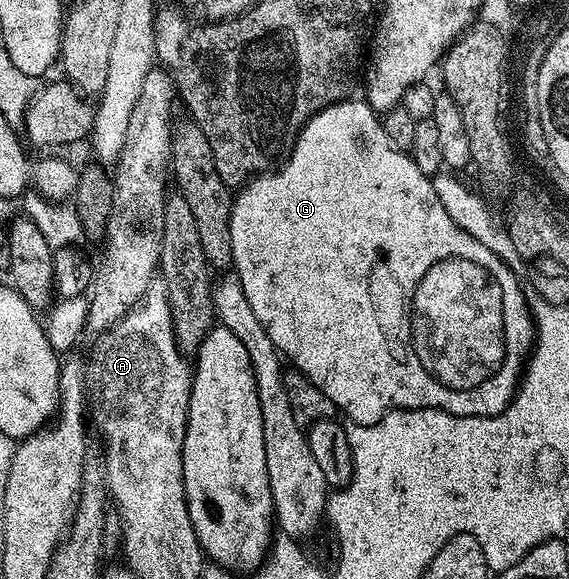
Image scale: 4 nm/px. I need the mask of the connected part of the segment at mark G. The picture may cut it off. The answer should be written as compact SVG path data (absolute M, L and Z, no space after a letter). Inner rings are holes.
M348 99L348 100L346 100L346 101L338 101L338 102L337 102L337 104L335 104L335 105L326 105L326 107L324 107L324 108L323 108L323 109L322 109L322 110L321 110L321 112L320 112L320 113L314 113L314 114L313 114L313 116L311 116L311 118L309 118L309 120L308 120L308 121L306 121L306 122L305 122L305 124L303 124L303 130L302 130L302 131L301 131L301 132L299 132L299 138L298 138L298 139L296 139L296 141L295 141L295 144L294 144L294 145L292 145L292 147L291 147L291 151L290 151L290 154L289 154L289 156L288 156L288 157L287 157L287 158L286 158L286 160L284 160L284 161L283 161L283 162L282 162L282 164L280 164L280 165L279 165L279 166L278 166L278 168L276 168L276 169L275 169L275 170L274 170L274 171L268 171L268 172L265 172L265 173L261 173L261 174L259 174L259 176L258 176L258 177L252 177L252 178L251 178L251 180L250 180L250 181L248 181L248 182L246 182L246 184L244 184L244 185L243 185L243 186L242 186L242 188L240 188L240 189L239 189L239 190L238 190L238 192L236 192L236 193L235 193L235 194L234 194L234 197L233 197L233 200L232 200L232 203L231 203L231 218L230 218L230 219L229 219L229 223L228 223L228 224L227 224L227 226L228 226L228 227L229 227L229 239L230 239L230 240L231 240L231 265L232 265L232 266L233 266L233 273L234 273L234 276L235 276L235 277L236 277L236 278L237 278L237 280L238 280L238 282L239 282L239 285L240 285L240 287L242 287L242 288L243 288L243 294L244 294L244 295L245 295L245 299L246 299L246 300L247 300L247 302L248 302L248 303L249 303L249 307L251 307L251 308L252 308L252 309L253 309L253 315L257 315L257 319L258 319L258 320L259 320L259 322L260 322L260 323L261 323L261 327L265 327L265 331L266 331L266 332L267 332L267 334L268 334L268 335L269 335L269 339L273 339L273 343L274 343L274 344L275 344L275 348L276 348L276 349L278 349L278 350L279 350L279 352L280 352L280 354L282 354L282 356L283 356L283 357L284 357L284 358L286 358L286 360L287 360L287 357L288 357L288 359L289 359L289 360L291 360L291 361L288 361L288 362L290 362L290 364L291 364L291 365L292 365L292 366L294 366L294 368L296 368L296 369L298 369L298 370L299 370L299 372L300 372L300 373L303 373L303 374L304 374L304 375L305 375L305 376L307 376L307 380L309 380L309 381L312 381L312 383L314 383L314 384L315 384L315 385L316 385L316 386L317 386L317 387L318 387L318 388L319 388L319 389L320 389L320 390L321 390L321 391L325 391L325 395L329 395L329 399L330 399L330 400L331 400L331 402L333 402L333 404L334 404L334 405L335 405L335 408L336 408L336 410L338 410L338 412L339 412L339 413L340 413L340 414L342 414L342 413L344 413L344 415L345 415L345 416L347 416L347 417L348 417L348 418L347 418L347 419L346 419L346 420L347 420L347 421L348 421L348 422L351 422L351 423L354 423L354 424L356 424L356 425L372 425L372 424L373 424L373 423L377 423L377 422L378 422L378 421L379 421L379 420L380 420L380 419L381 419L381 418L382 418L382 417L383 417L383 416L385 416L385 414L387 414L387 413L389 413L389 412L391 412L391 410L392 410L392 409L440 409L440 410L441 410L441 411L445 411L445 412L446 412L446 413L452 413L452 414L453 414L453 415L457 415L457 416L458 416L458 417L492 417L492 416L493 416L493 415L497 415L497 414L498 414L498 413L499 413L499 412L500 412L500 411L502 411L502 409L506 409L506 408L507 408L507 406L508 406L508 405L510 405L510 404L511 404L511 399L512 399L512 397L514 397L514 396L515 396L515 394L516 394L516 392L517 392L517 385L516 385L516 382L515 382L515 381L514 381L514 380L513 380L513 381L512 381L512 382L511 382L511 381L507 381L507 373L508 373L508 375L509 375L509 376L511 376L511 377L515 377L515 376L516 376L516 377L515 377L515 378L518 378L518 377L519 377L519 376L520 376L520 373L521 373L521 372L522 372L522 371L523 371L523 370L524 370L524 367L525 367L525 360L526 360L526 359L527 359L527 358L528 358L528 355L529 355L529 350L530 350L530 349L531 349L531 348L532 348L532 345L533 345L533 341L532 341L532 337L533 337L533 313L532 313L532 310L531 310L531 309L530 309L530 308L529 308L529 301L528 301L528 305L527 305L527 301L526 301L526 299L525 299L525 298L523 298L523 289L522 289L522 287L521 287L521 286L519 286L519 281L518 281L518 279L517 279L517 278L515 278L515 273L514 273L514 271L513 271L513 270L511 270L511 269L510 269L510 267L509 267L509 266L507 266L507 265L506 265L506 263L505 263L505 262L503 262L503 261L506 261L506 260L504 260L504 258L503 258L503 257L502 257L502 256L500 256L500 254L497 254L497 253L494 253L494 252L493 252L493 251L492 251L492 250L491 250L491 249L490 249L490 248L489 248L489 247L485 247L485 243L477 243L477 239L473 239L473 235L469 235L469 234L468 234L468 233L467 233L467 232L466 232L466 231L464 231L464 230L463 230L463 229L462 229L462 228L461 228L461 226L460 226L460 225L458 225L458 224L457 224L457 223L449 223L449 211L445 211L445 207L444 207L444 206L443 206L443 204L442 204L442 203L441 203L441 199L440 199L440 198L439 198L439 196L438 196L438 195L437 195L437 191L436 191L436 190L435 190L435 188L434 188L434 187L433 187L433 183L432 183L432 182L431 182L431 177L430 177L430 176L427 176L427 175L425 175L425 174L423 174L423 173L422 173L422 171L421 171L421 168L420 168L420 167L417 167L417 163L416 163L416 162L415 162L415 161L414 161L414 159L413 159L413 157L412 157L412 154L411 154L411 153L410 153L410 152L407 152L407 151L404 151L404 150L402 150L402 149L397 149L397 148L395 148L395 144L394 144L394 143L393 143L393 142L391 142L391 140L390 140L390 139L389 139L389 137L388 137L388 136L387 136L387 135L385 135L385 127L384 127L384 126L383 126L383 122L382 122L382 120L381 120L381 117L380 117L380 114L378 114L378 113L376 113L376 112L375 112L375 110L374 110L374 109L372 109L372 108L371 108L371 106L370 106L370 105L368 105L368 104L367 104L367 102L366 102L366 100L363 100L363 99L359 99L359 101L355 101L355 100L356 100L356 99ZM431 251L435 251L435 257L443 257L443 255L449 255L449 253L451 253L451 255L455 255L455 257L457 257L457 255L465 255L465 257L467 257L467 259L459 259L459 265L463 265L463 263L467 263L467 265L469 265L469 263L471 263L471 315L467 315L467 329L461 329L461 341L459 341L459 345L457 345L457 343L451 343L451 345L411 345L411 343L409 343L409 341L407 341L407 339L409 339L409 329L407 329L407 305L409 305L409 295L411 295L411 291L413 291L413 287L415 287L415 283L417 283L417 279L419 279L419 277L421 277L421 275L423 275L423 271L425 271L425 269L419 269L419 271L417 271L417 267L411 267L411 265L413 265L413 263L417 263L417 259L419 259L419 257L423 257L423 255L427 255L427 257L431 257Z

